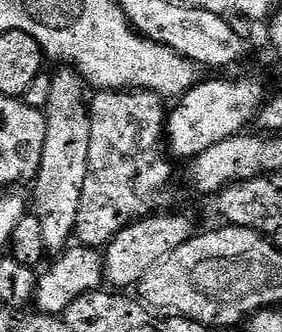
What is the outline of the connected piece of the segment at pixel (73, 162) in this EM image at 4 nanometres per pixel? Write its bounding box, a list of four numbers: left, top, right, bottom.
[32,67,90,256]

